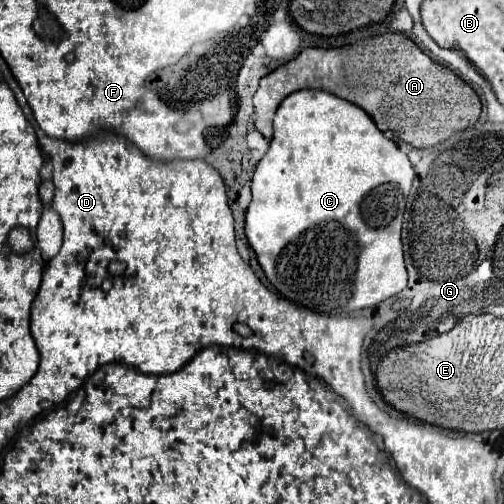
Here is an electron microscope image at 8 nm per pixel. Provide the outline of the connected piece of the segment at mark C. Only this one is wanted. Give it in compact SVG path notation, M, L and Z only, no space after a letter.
M302 89L288 95L274 119L274 137L252 177L246 239L276 291L316 313L350 313L398 295L408 281L402 253L402 215L414 179L408 155L384 137L368 113L332 93Z

